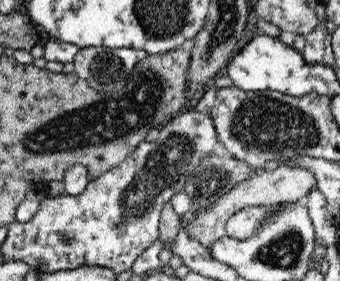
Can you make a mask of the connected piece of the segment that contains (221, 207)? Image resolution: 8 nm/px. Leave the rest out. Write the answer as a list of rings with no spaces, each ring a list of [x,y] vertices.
[[[275,166],[263,169],[259,173],[233,186],[227,193],[221,195],[211,207],[207,209],[194,208],[182,218],[181,228],[186,235],[207,246],[208,248],[222,236],[226,236],[226,220],[247,205],[289,205],[304,202],[311,189],[315,189],[317,180],[313,172],[307,168],[289,168],[289,166]]]

